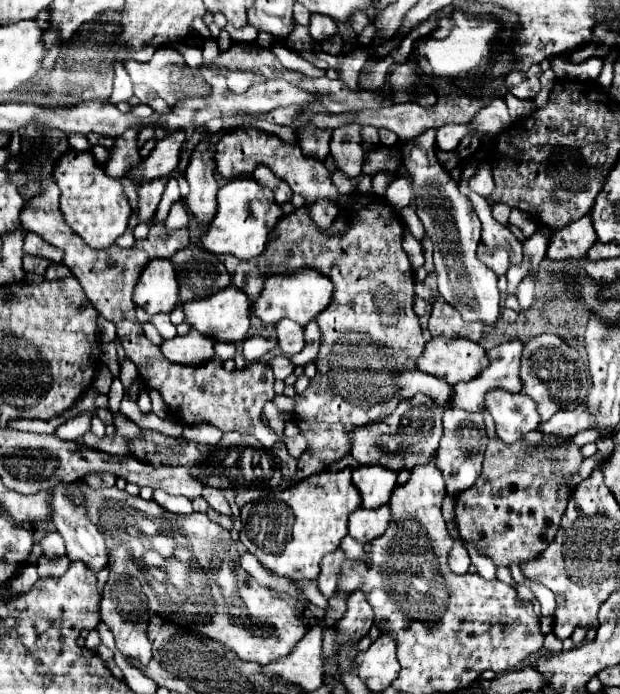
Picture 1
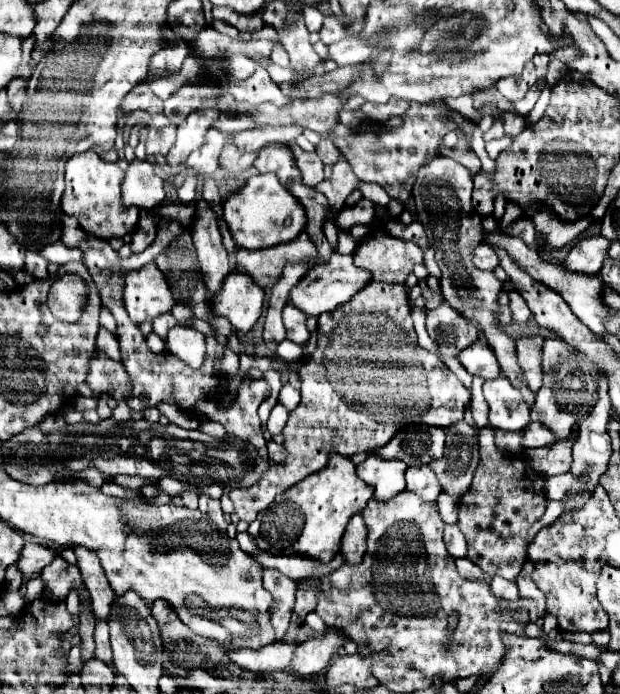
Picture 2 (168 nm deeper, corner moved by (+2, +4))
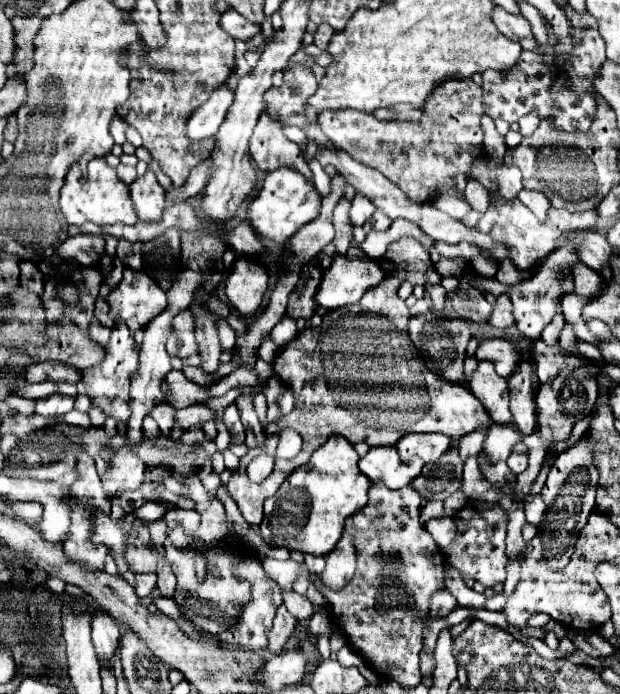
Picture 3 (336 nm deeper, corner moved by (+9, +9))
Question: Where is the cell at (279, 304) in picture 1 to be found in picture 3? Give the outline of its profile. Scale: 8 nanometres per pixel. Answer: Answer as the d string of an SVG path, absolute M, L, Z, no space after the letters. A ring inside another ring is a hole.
M350 246L350 250L352 250L352 254L346 254L346 256L334 254L330 267L322 272L322 282L320 282L320 288L316 292L318 306L332 310L338 306L354 304L364 296L366 290L378 286L384 280L386 272L378 264L378 260L372 260L370 256L366 256L362 252L362 248L358 248L358 246Z

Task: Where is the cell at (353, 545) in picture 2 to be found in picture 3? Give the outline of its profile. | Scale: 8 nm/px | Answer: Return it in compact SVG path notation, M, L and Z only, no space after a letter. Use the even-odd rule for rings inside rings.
M346 534L338 540L338 546L326 554L326 568L320 574L320 580L324 586L332 590L344 588L356 570L356 550L350 538Z

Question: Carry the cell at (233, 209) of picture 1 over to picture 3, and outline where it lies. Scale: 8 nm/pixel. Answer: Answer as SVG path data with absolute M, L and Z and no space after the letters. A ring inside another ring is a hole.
M278 168L274 172L268 172L262 192L250 202L250 224L262 238L282 244L286 242L286 238L290 238L290 234L296 234L304 224L318 216L320 200L322 196L312 180L304 178L296 168Z

